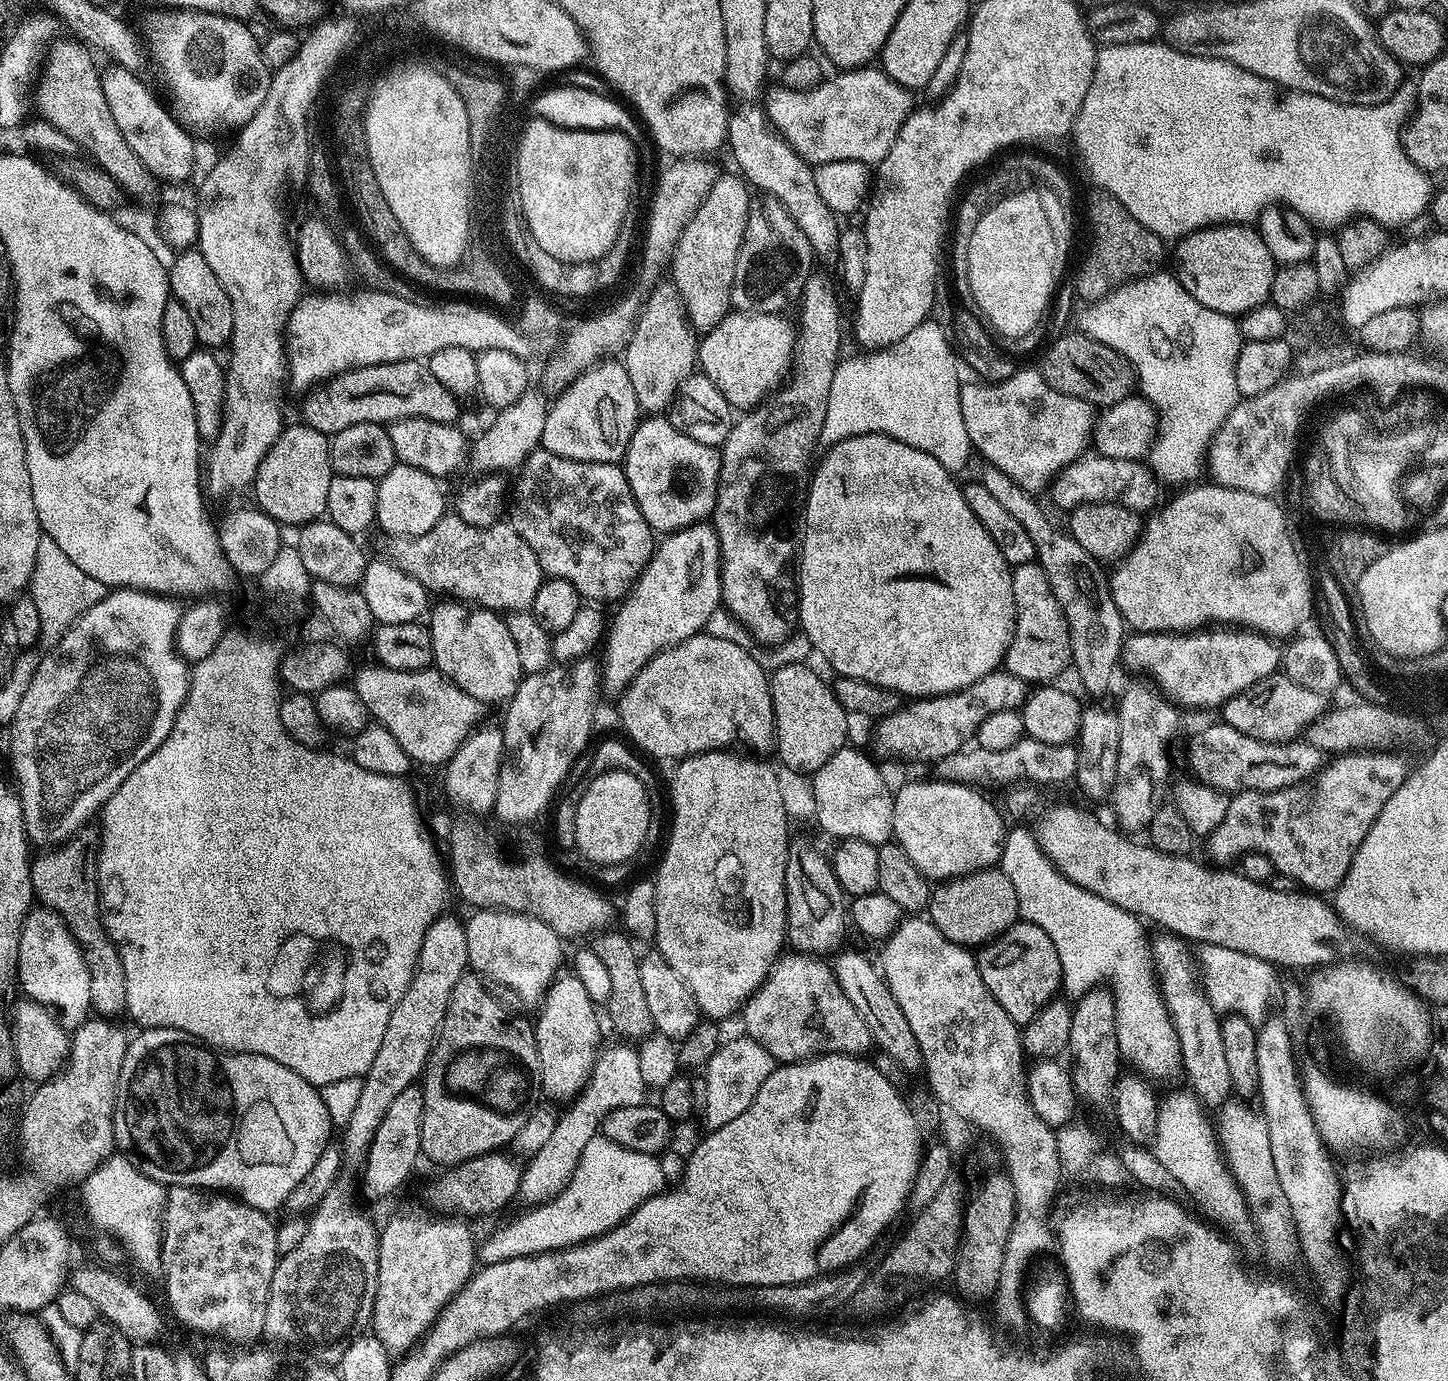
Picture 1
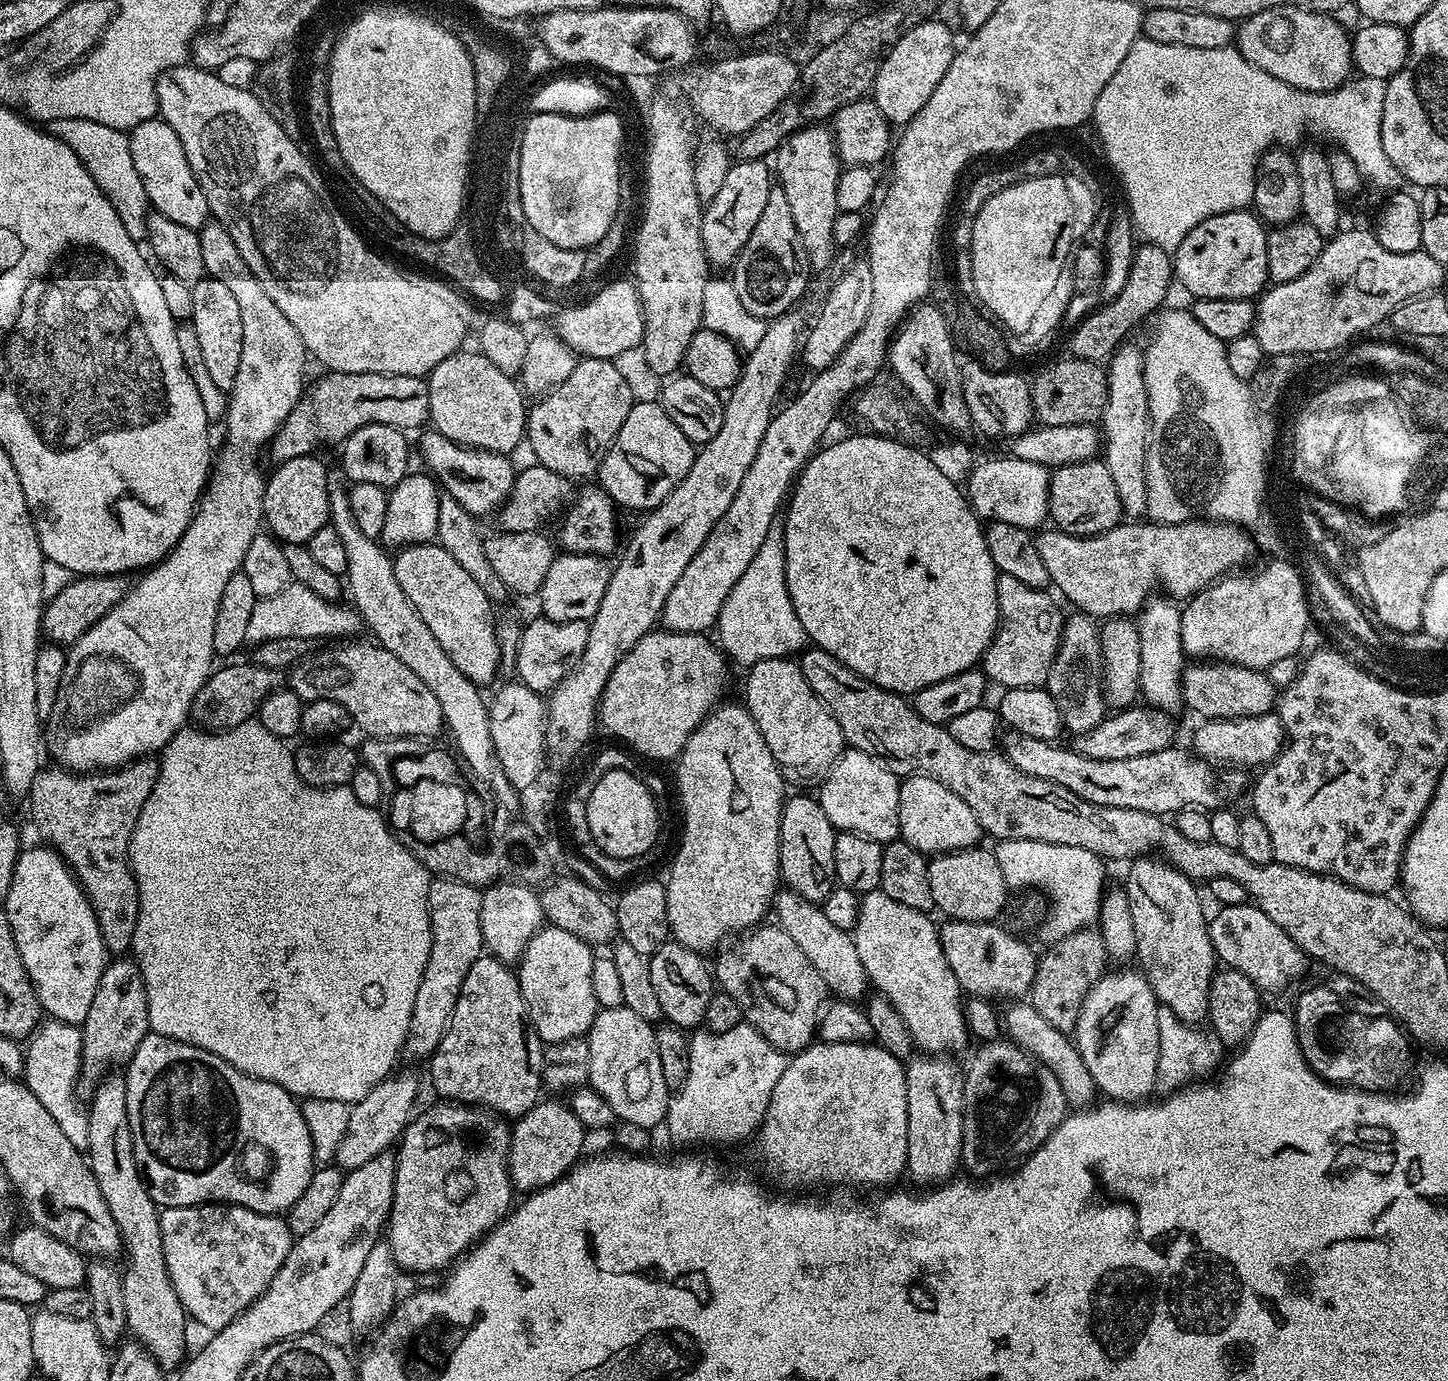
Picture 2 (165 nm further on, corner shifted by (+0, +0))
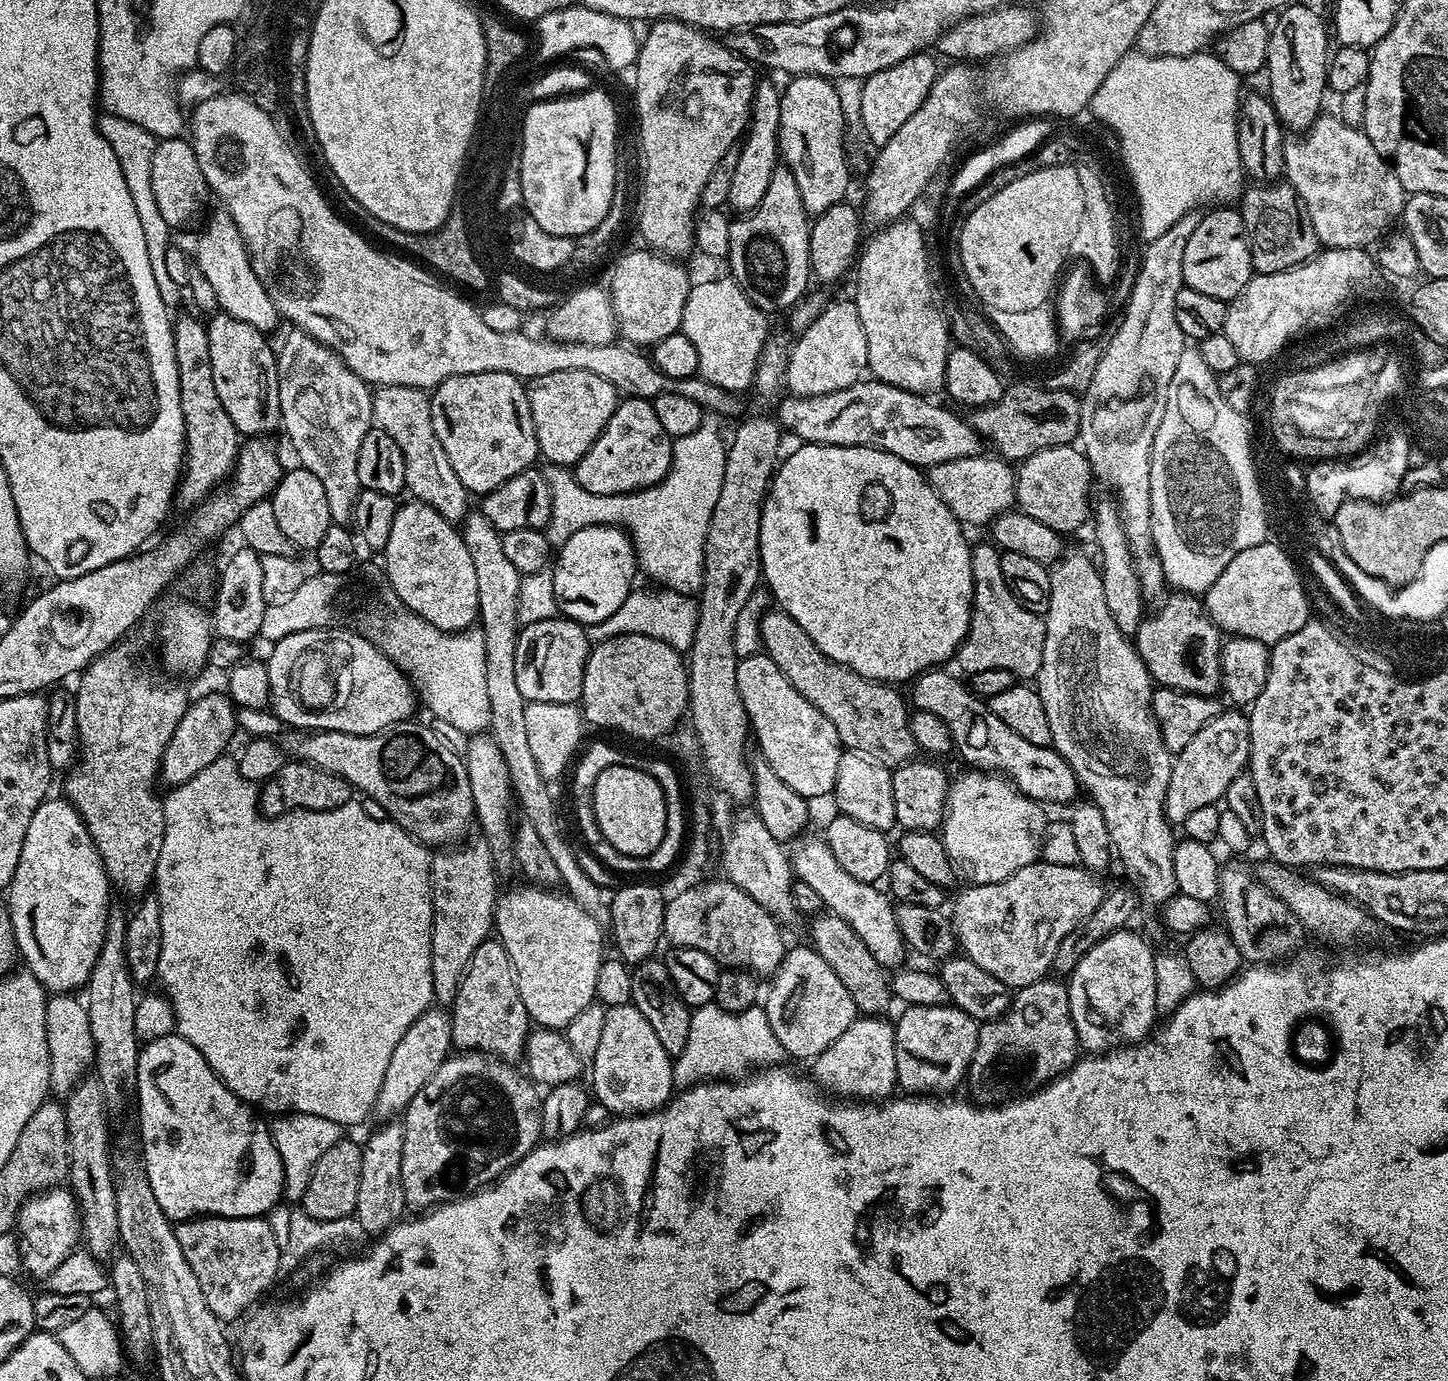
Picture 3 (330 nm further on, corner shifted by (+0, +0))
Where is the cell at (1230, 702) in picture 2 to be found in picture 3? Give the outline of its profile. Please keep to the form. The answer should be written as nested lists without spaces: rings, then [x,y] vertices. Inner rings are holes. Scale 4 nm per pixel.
[[[1172,590],[1157,603],[1156,609],[1149,611],[1144,621],[1138,626],[1134,643],[1142,662],[1146,662],[1146,670],[1153,681],[1161,688],[1173,688],[1179,692],[1216,696],[1222,688],[1222,670],[1220,669],[1220,649],[1222,647],[1222,633],[1217,624],[1204,608],[1203,599],[1193,593]]]

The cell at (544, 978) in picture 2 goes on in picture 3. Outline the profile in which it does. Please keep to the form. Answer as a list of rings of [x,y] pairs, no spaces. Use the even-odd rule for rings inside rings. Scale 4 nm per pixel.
[[[523,887],[512,888],[497,899],[494,936],[510,958],[529,1021],[563,1030],[596,1000],[598,966],[606,959],[606,932],[563,891]]]

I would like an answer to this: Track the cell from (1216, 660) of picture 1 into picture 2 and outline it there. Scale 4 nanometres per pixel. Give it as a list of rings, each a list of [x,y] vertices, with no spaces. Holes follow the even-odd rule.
[[[1272,559],[1253,572],[1240,570],[1219,577],[1181,607],[1185,657],[1267,670],[1274,662],[1299,653],[1308,632],[1304,584],[1287,559]]]

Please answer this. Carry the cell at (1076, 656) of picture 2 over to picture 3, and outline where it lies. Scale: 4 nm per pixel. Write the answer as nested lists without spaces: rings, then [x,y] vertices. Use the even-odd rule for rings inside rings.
[[[1065,551],[1060,559],[1051,565],[1050,602],[1048,603],[1048,611],[1044,616],[1044,625],[1046,626],[1046,646],[1042,650],[1042,666],[1034,677],[1034,687],[1042,698],[1042,707],[1046,709],[1046,718],[1050,722],[1051,747],[1055,748],[1056,753],[1062,758],[1066,758],[1070,770],[1074,770],[1076,781],[1080,783],[1081,789],[1085,793],[1088,791],[1092,795],[1089,796],[1091,803],[1097,804],[1102,810],[1102,818],[1106,818],[1106,830],[1110,830],[1115,859],[1124,863],[1129,878],[1133,880],[1129,881],[1134,885],[1141,901],[1145,905],[1163,906],[1178,892],[1174,876],[1174,852],[1178,840],[1177,837],[1172,837],[1174,828],[1173,825],[1169,824],[1164,813],[1166,786],[1170,786],[1170,770],[1172,769],[1174,754],[1162,740],[1162,730],[1158,726],[1156,715],[1152,709],[1153,678],[1146,670],[1146,662],[1142,662],[1135,643],[1129,637],[1124,636],[1122,630],[1118,630],[1118,625],[1114,623],[1110,609],[1106,606],[1106,593],[1102,591],[1100,570],[1094,563],[1093,557],[1091,560],[1084,552]]]

